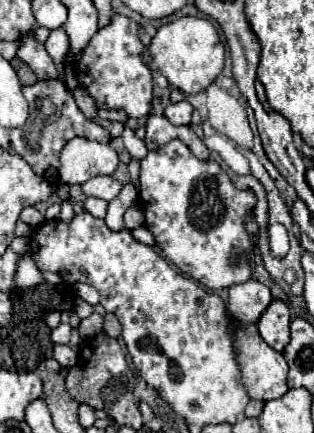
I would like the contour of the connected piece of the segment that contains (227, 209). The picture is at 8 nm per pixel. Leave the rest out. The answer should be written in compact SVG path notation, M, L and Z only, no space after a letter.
M174 139L156 151L148 151L148 155L140 161L138 203L144 209L146 227L154 233L156 245L162 249L164 257L174 263L182 273L214 291L250 281L252 243L244 229L244 215L256 203L252 191L230 191L226 193L226 197L222 197L216 179L220 173L222 169L218 163L196 159L180 139Z

